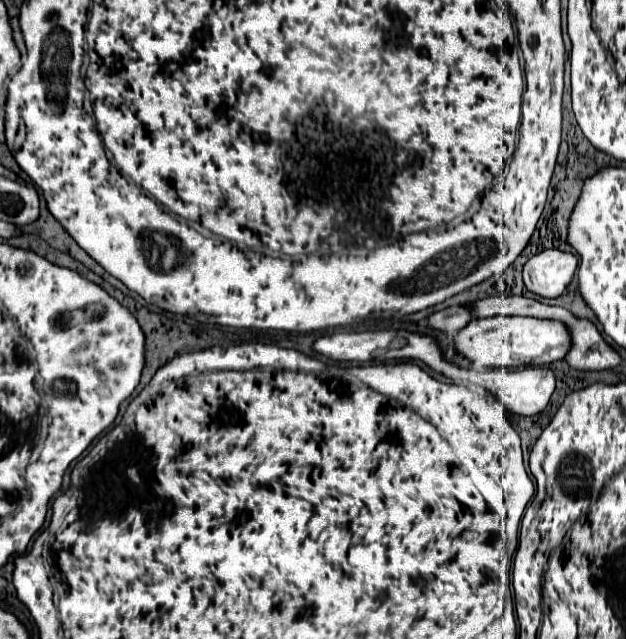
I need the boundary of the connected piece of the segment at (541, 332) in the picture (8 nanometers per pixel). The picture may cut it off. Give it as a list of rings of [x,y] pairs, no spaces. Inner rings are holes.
[[[492,316],[470,322],[454,336],[454,346],[464,354],[474,366],[546,366],[556,360],[562,360],[570,348],[572,338],[566,324],[560,320],[542,320],[528,316]]]

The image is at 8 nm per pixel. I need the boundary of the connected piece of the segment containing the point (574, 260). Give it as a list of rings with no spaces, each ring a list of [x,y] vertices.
[[[558,248],[542,250],[524,266],[524,284],[530,292],[544,298],[558,298],[572,282],[578,268],[578,256]]]

